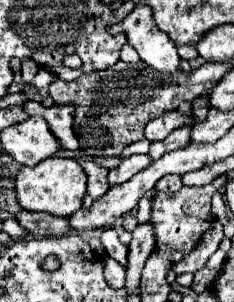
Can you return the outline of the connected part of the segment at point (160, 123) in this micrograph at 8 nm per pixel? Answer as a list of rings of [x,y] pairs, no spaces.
[[[173,111],[173,113],[161,115],[153,121],[149,121],[147,127],[145,127],[145,137],[149,141],[159,141],[159,139],[165,139],[173,129],[177,129],[181,125],[187,125],[187,123],[191,123],[189,115],[179,115],[177,111]]]

